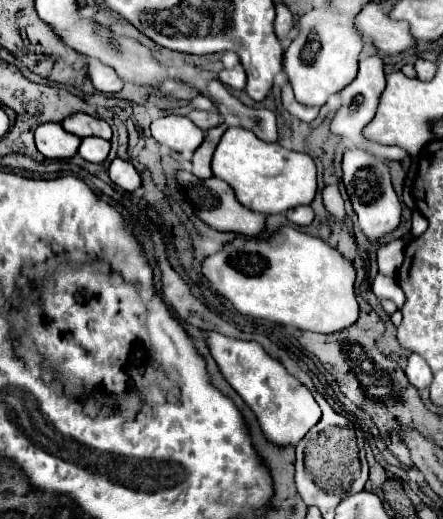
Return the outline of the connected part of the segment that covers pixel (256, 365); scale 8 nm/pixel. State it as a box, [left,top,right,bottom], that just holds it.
[207,332,321,446]

